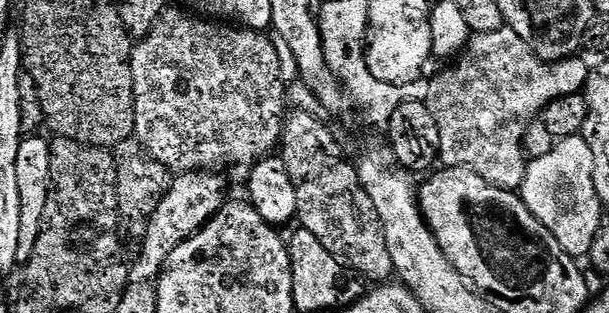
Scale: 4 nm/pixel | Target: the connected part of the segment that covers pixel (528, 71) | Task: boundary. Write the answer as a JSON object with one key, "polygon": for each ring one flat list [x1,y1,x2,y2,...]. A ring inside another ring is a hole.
{"polygon":[[505,26,500,30,491,30,488,34,473,33,470,41,458,53,456,59,447,64,450,65,431,82,426,96,424,92,424,102,428,106,428,110,432,110,432,118,436,118,436,130,440,130,439,161,448,168,467,168,468,170,472,170,480,178,492,182,492,186,500,186,501,188,509,188,511,190,521,189,528,163,525,146,528,126,534,121,536,114,540,114,540,110,544,110,544,106,548,106,565,96,579,95,585,89,586,79,590,77,592,70,588,66,584,66,584,62,576,54,571,56,569,60,555,60,551,62,540,59,532,50,532,46,528,46,528,42,524,42,524,38,520,38,520,34,516,34,516,30]]}

